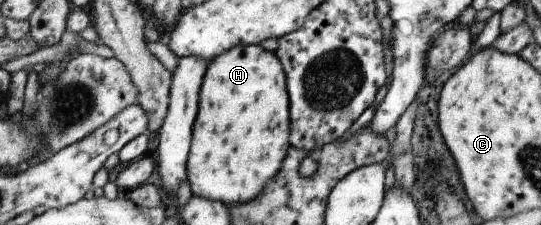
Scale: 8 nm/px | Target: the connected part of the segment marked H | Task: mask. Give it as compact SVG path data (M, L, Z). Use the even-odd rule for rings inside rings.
M260 44L238 45L209 62L202 84L199 112L193 129L193 140L187 165L189 185L192 193L200 195L200 197L206 197L206 199L212 199L212 201L222 201L227 206L250 203L280 173L282 163L288 156L288 149L291 149L291 94L289 93L287 73L284 71L283 62L276 55L275 51L268 51Z

